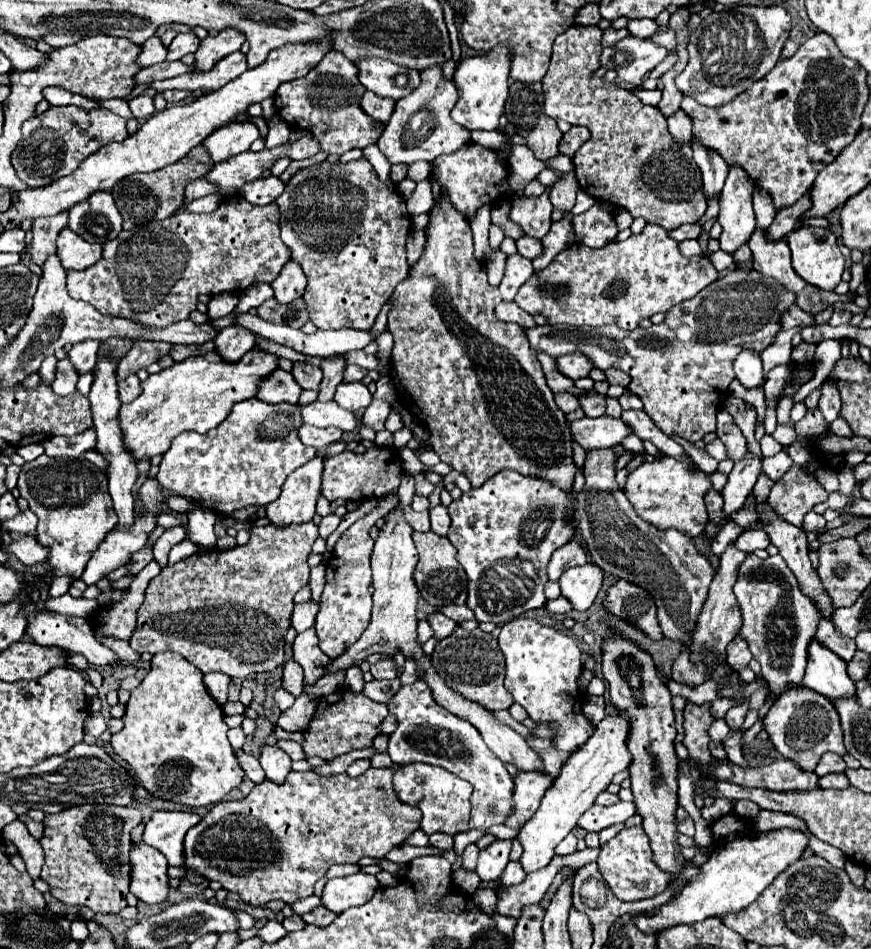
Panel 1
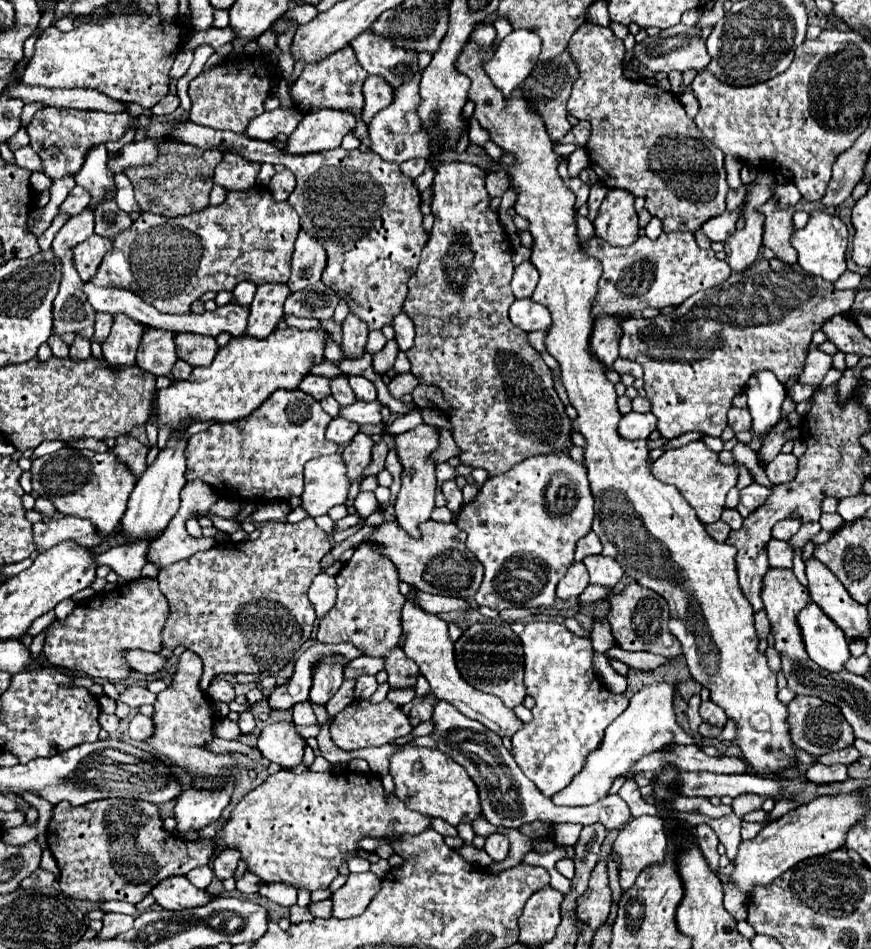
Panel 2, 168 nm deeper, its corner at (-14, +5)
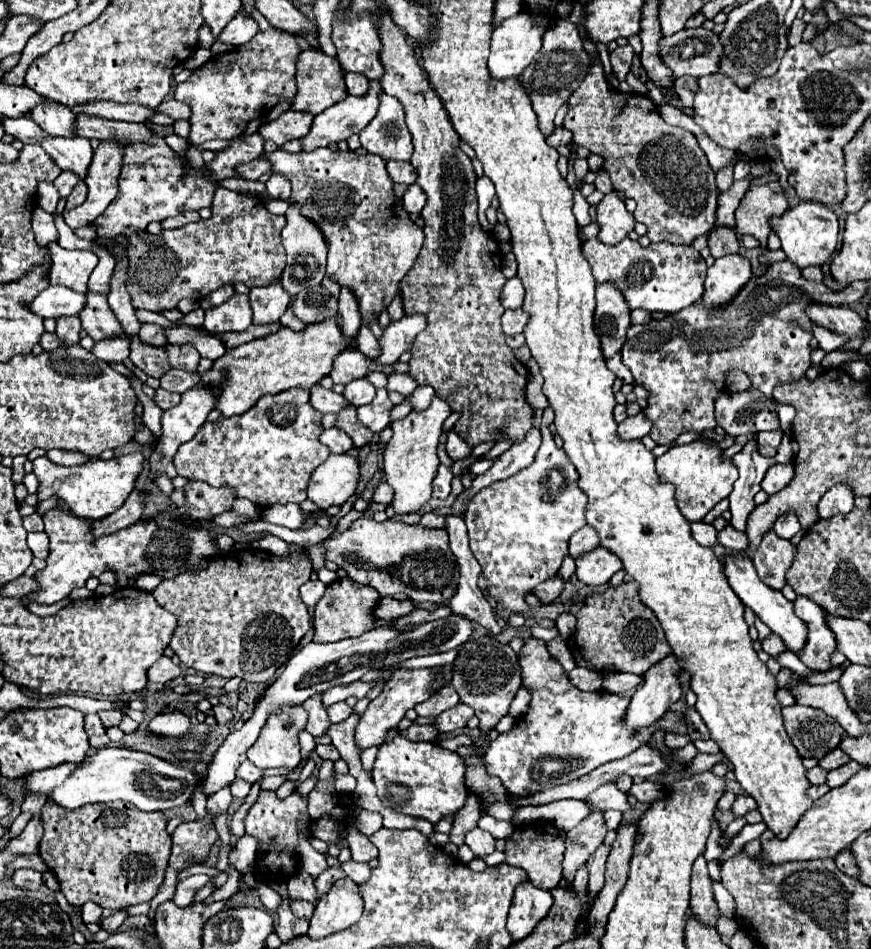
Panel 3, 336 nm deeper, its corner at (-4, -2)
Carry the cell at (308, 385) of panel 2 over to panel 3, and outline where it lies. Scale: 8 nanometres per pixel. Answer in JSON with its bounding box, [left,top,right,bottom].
[309,383,347,413]

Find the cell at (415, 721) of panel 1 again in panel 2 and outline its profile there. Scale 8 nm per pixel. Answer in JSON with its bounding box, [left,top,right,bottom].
[433,702,631,830]

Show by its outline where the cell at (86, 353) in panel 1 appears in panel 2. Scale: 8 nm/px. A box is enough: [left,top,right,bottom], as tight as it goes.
[93,312,113,342]

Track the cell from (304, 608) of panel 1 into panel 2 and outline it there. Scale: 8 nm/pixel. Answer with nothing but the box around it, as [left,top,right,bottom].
[309,572,335,618]

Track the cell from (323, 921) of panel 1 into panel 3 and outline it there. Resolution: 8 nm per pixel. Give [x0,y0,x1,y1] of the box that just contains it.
[291,901,315,919]

